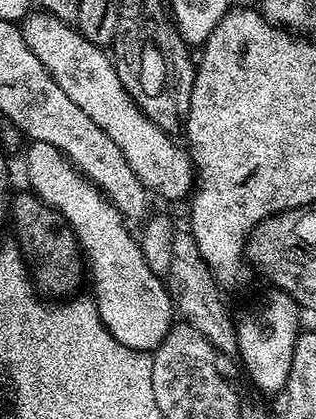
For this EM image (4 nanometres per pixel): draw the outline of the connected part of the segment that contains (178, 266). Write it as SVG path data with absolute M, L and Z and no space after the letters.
M176 234L173 247L173 265L169 265L169 273L165 282L174 303L174 310L181 316L182 322L197 329L205 336L214 345L220 356L234 356L239 350L239 342L237 341L239 328L236 316L234 314L231 316L231 311L227 308L226 301L223 300L224 288L219 286L210 269L205 265L205 261L190 234Z

